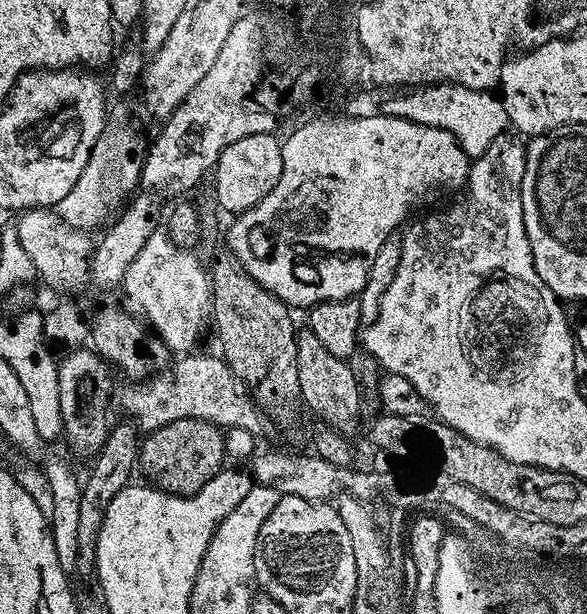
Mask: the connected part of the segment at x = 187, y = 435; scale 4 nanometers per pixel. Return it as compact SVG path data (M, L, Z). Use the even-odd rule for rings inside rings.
M178 419L150 432L139 444L138 466L160 491L171 495L195 495L206 483L212 482L225 462L224 432L200 419Z

